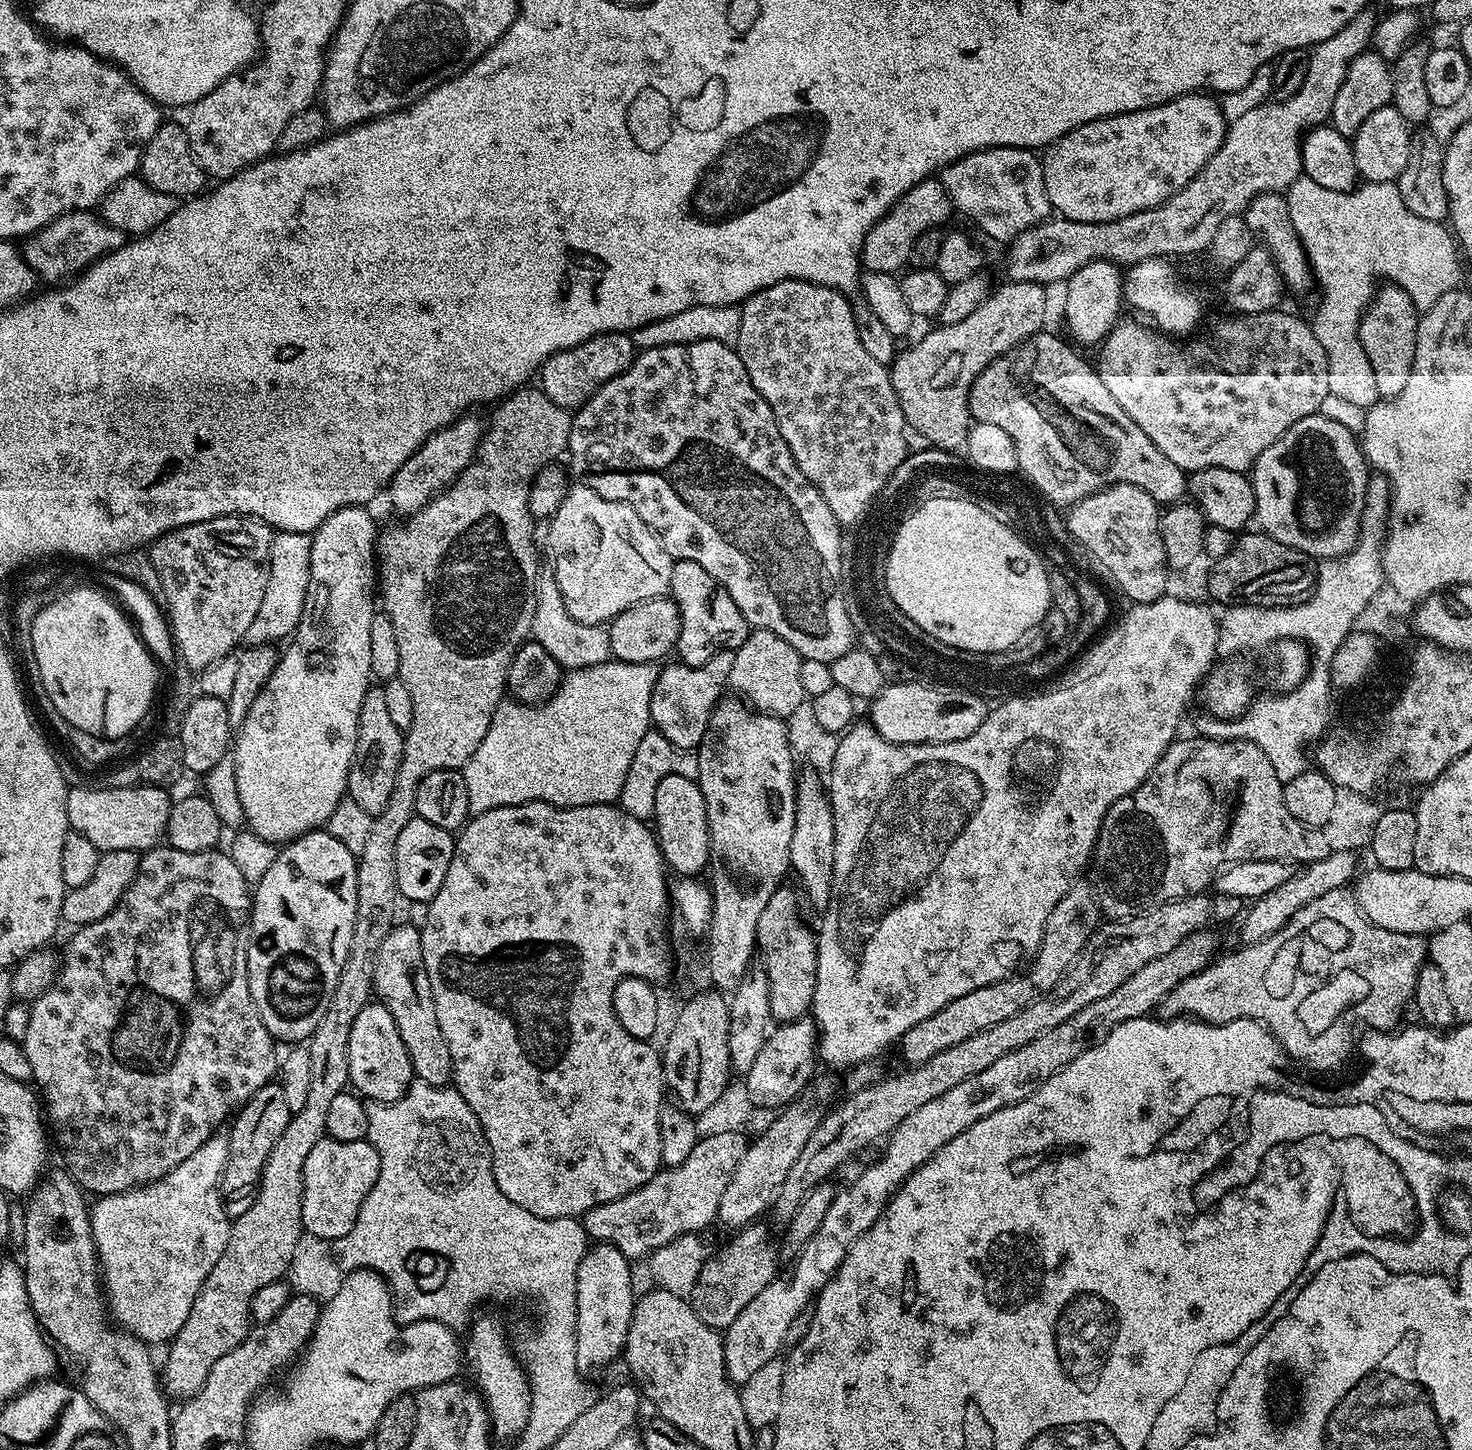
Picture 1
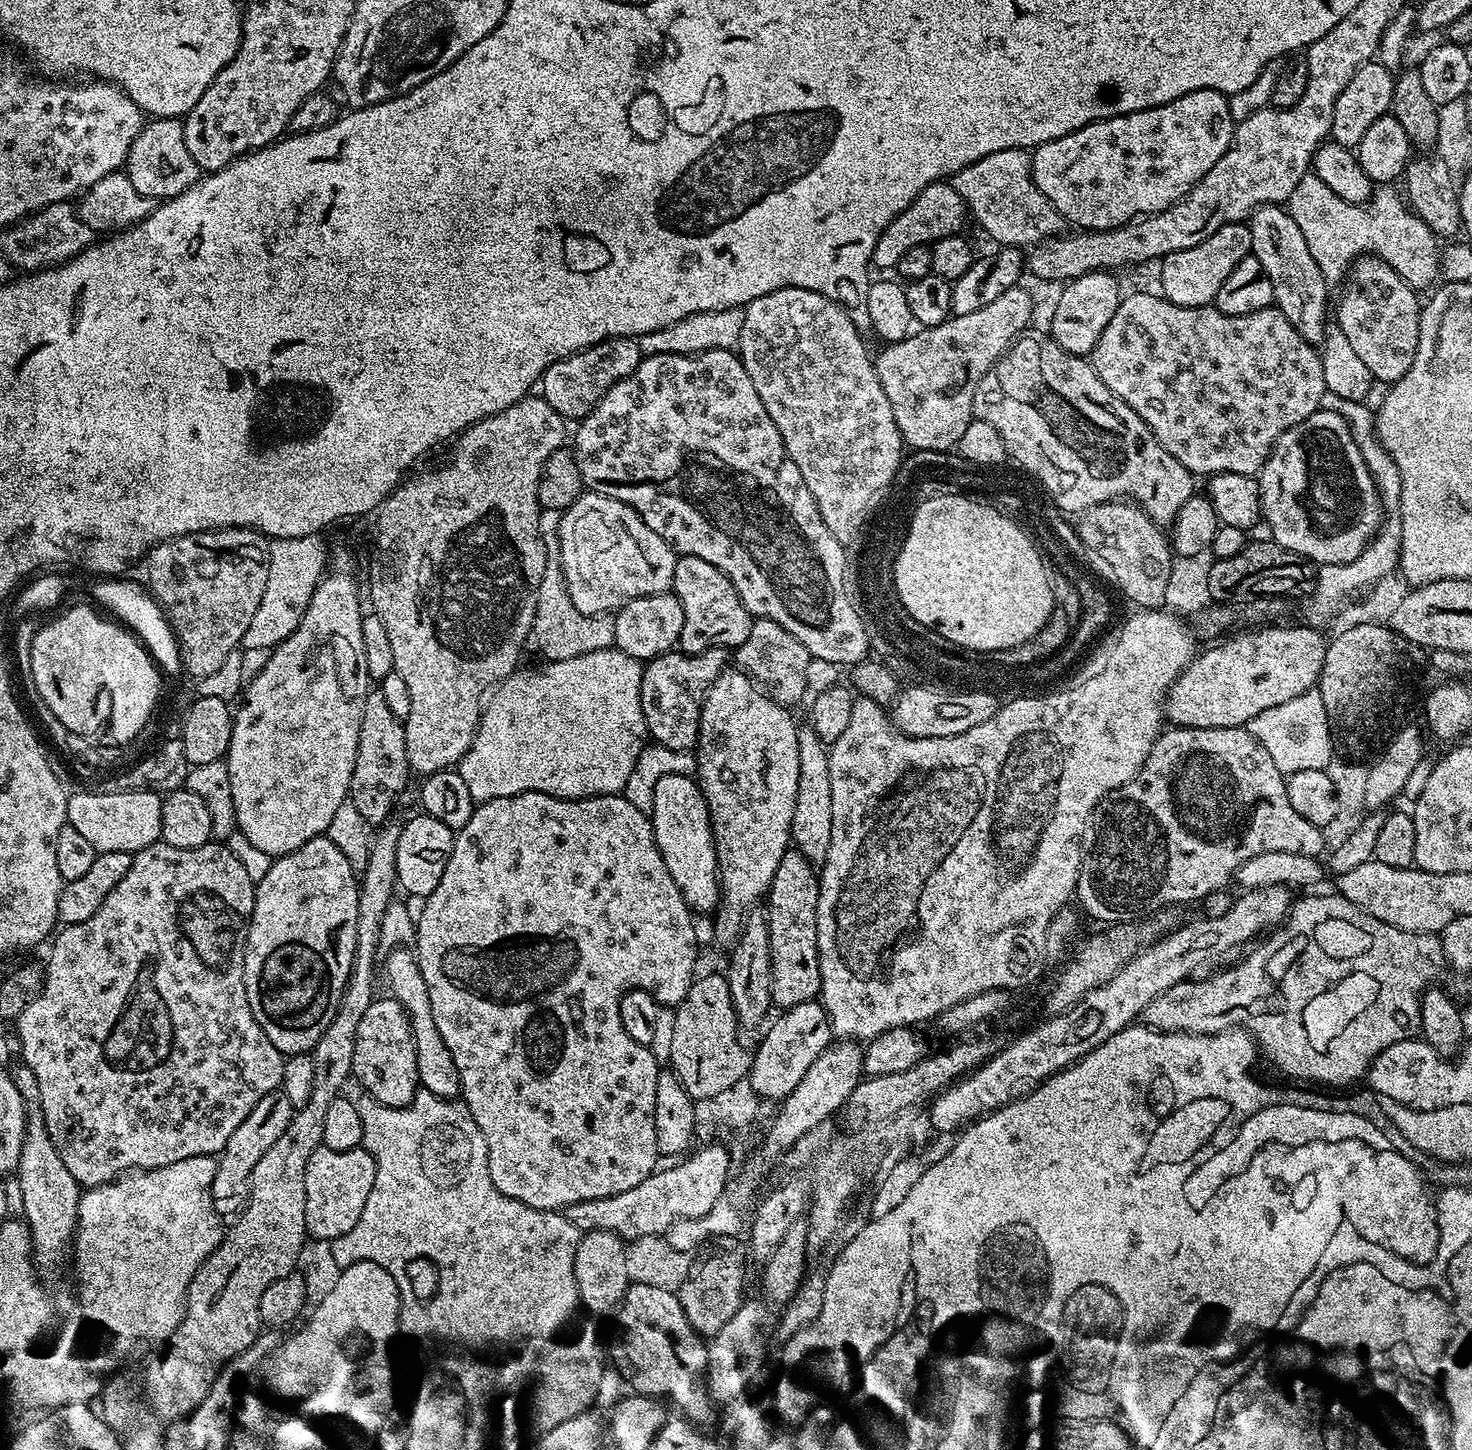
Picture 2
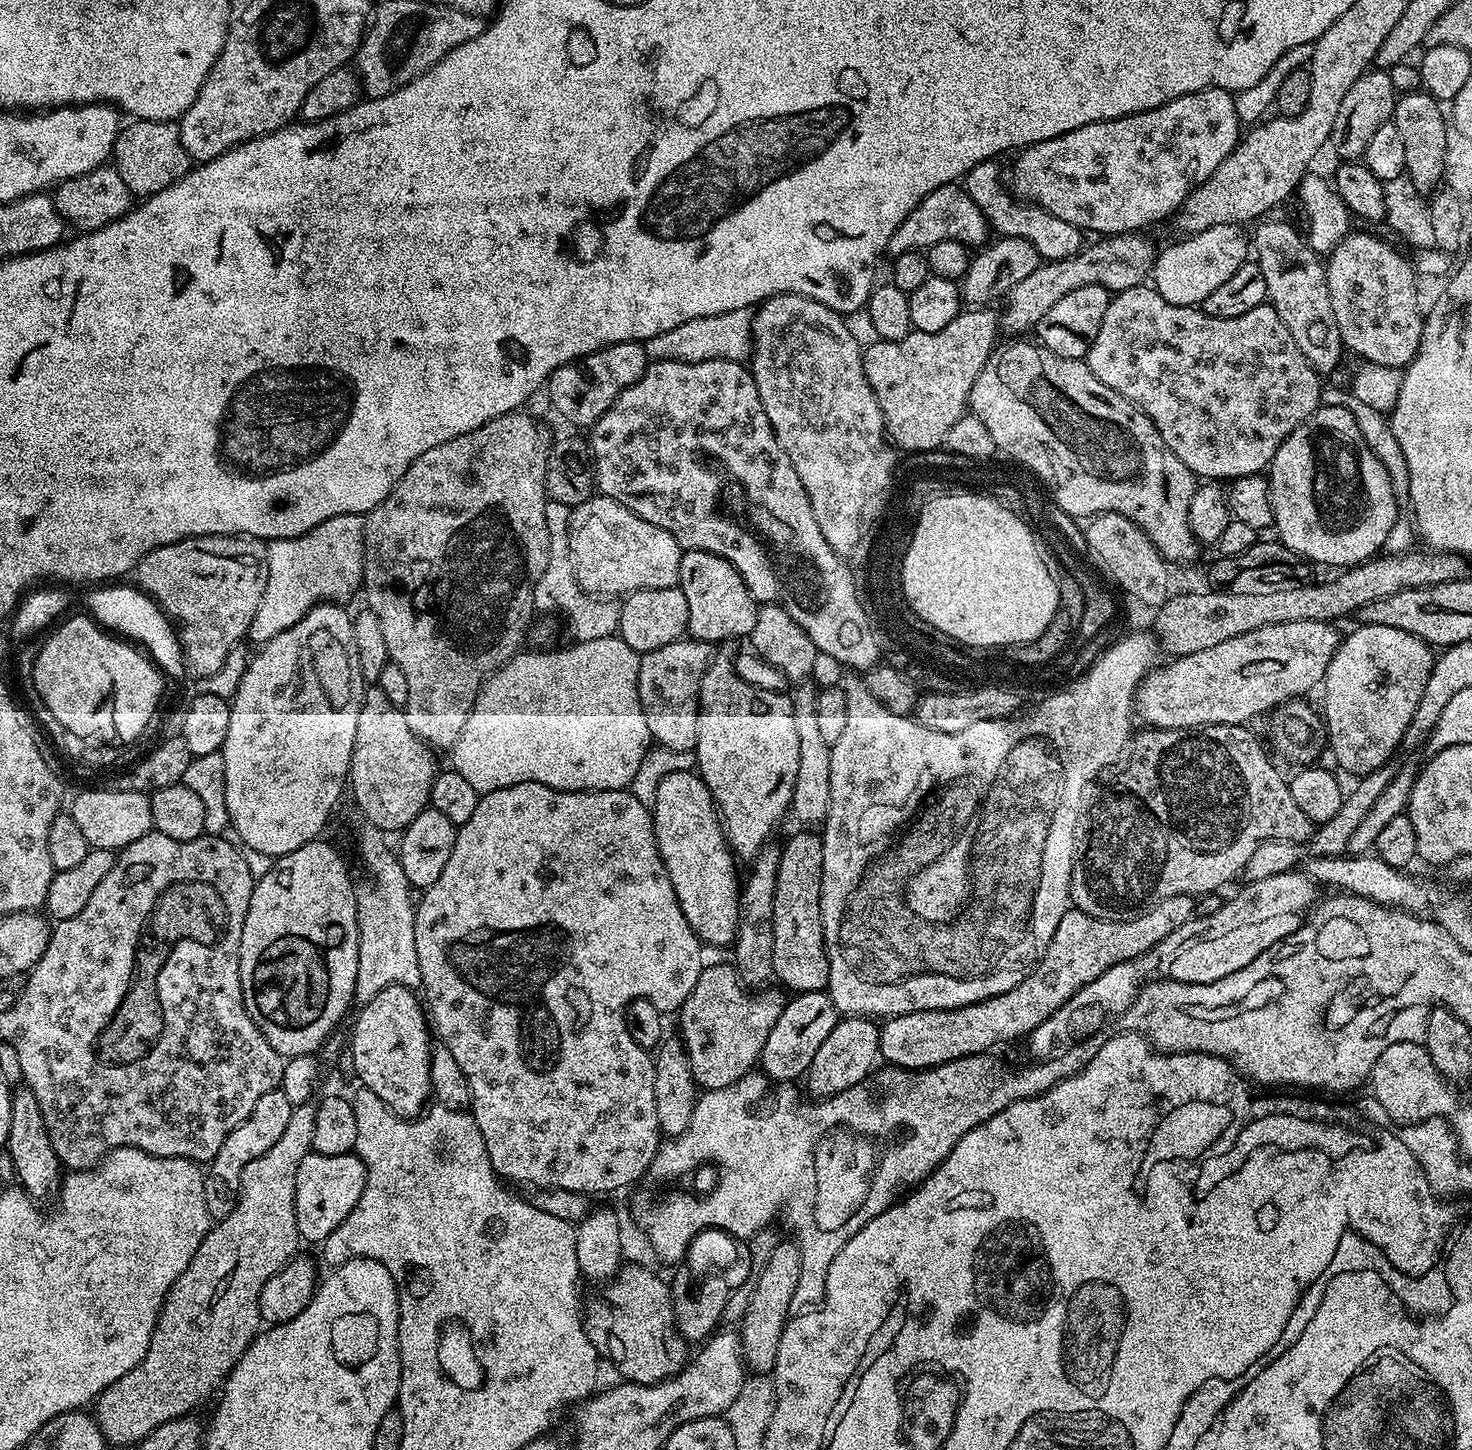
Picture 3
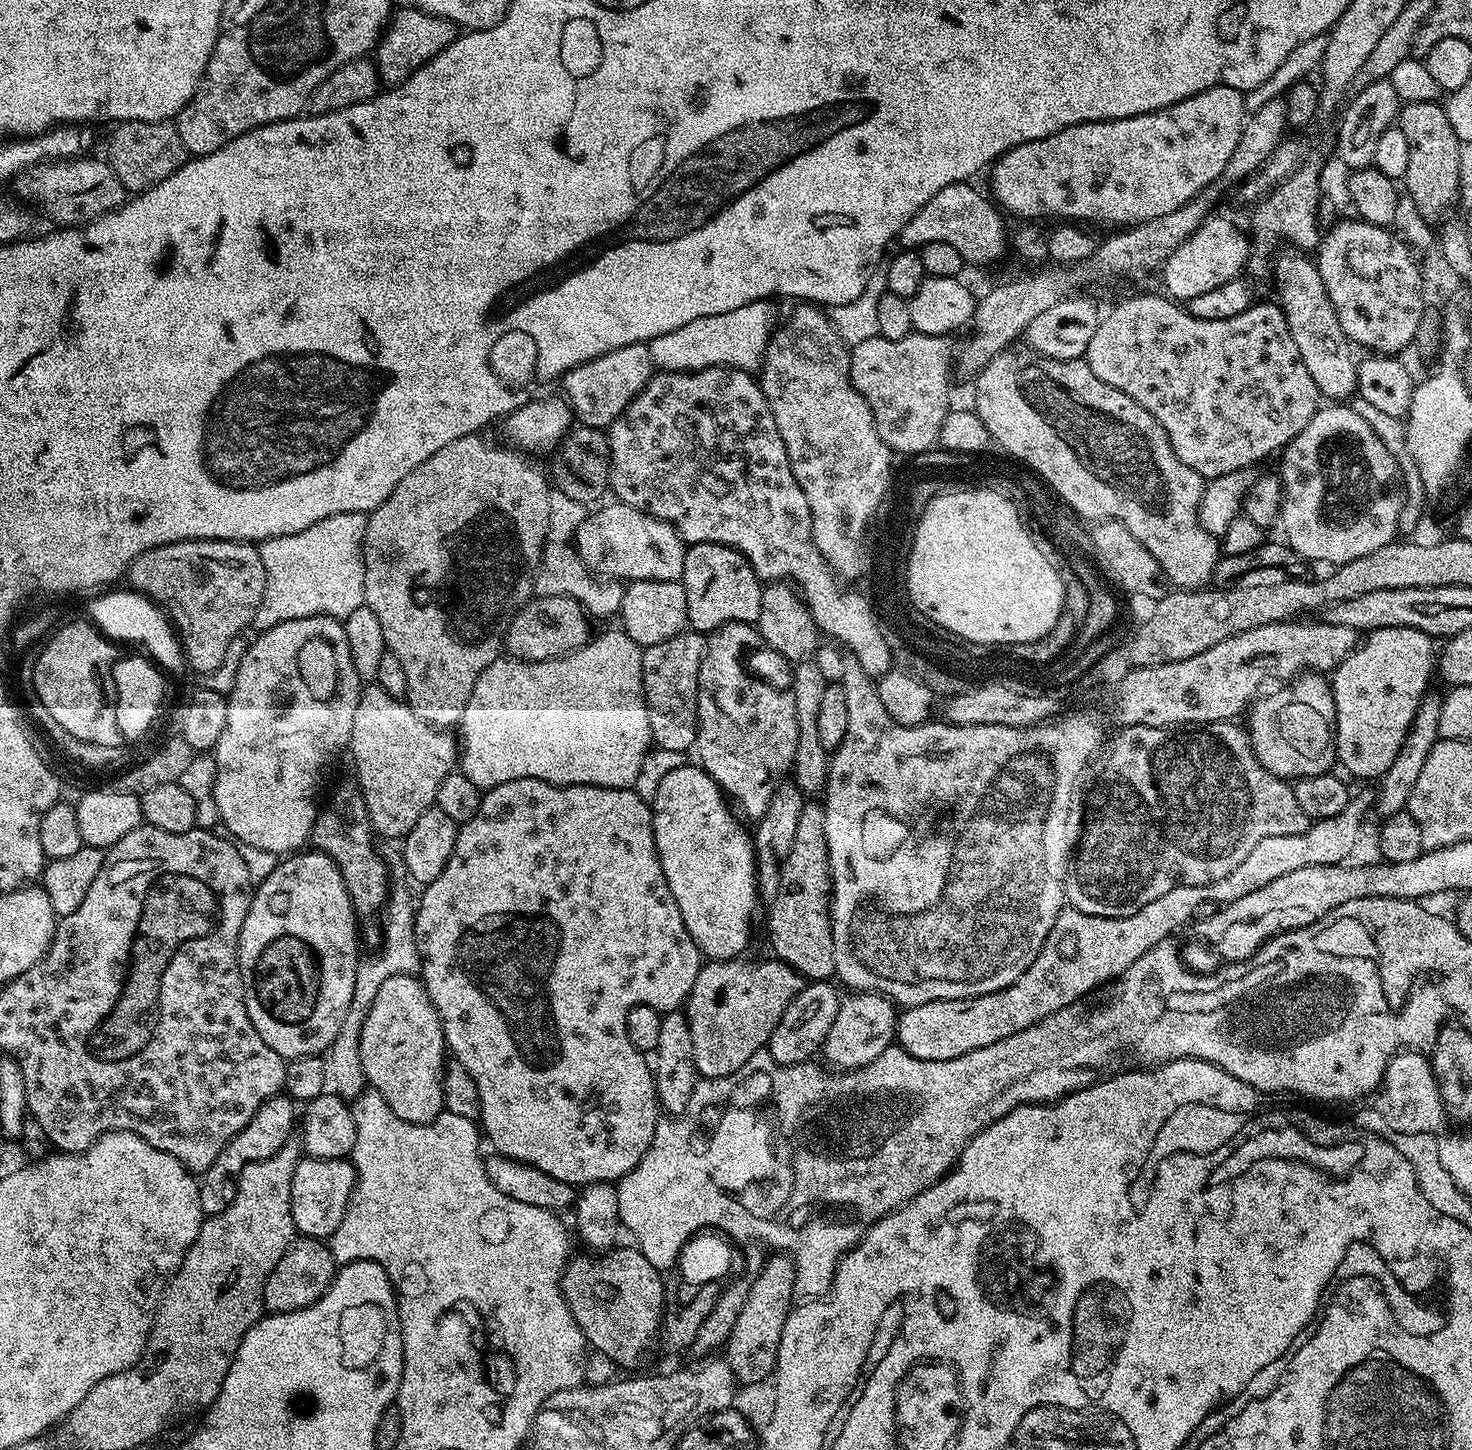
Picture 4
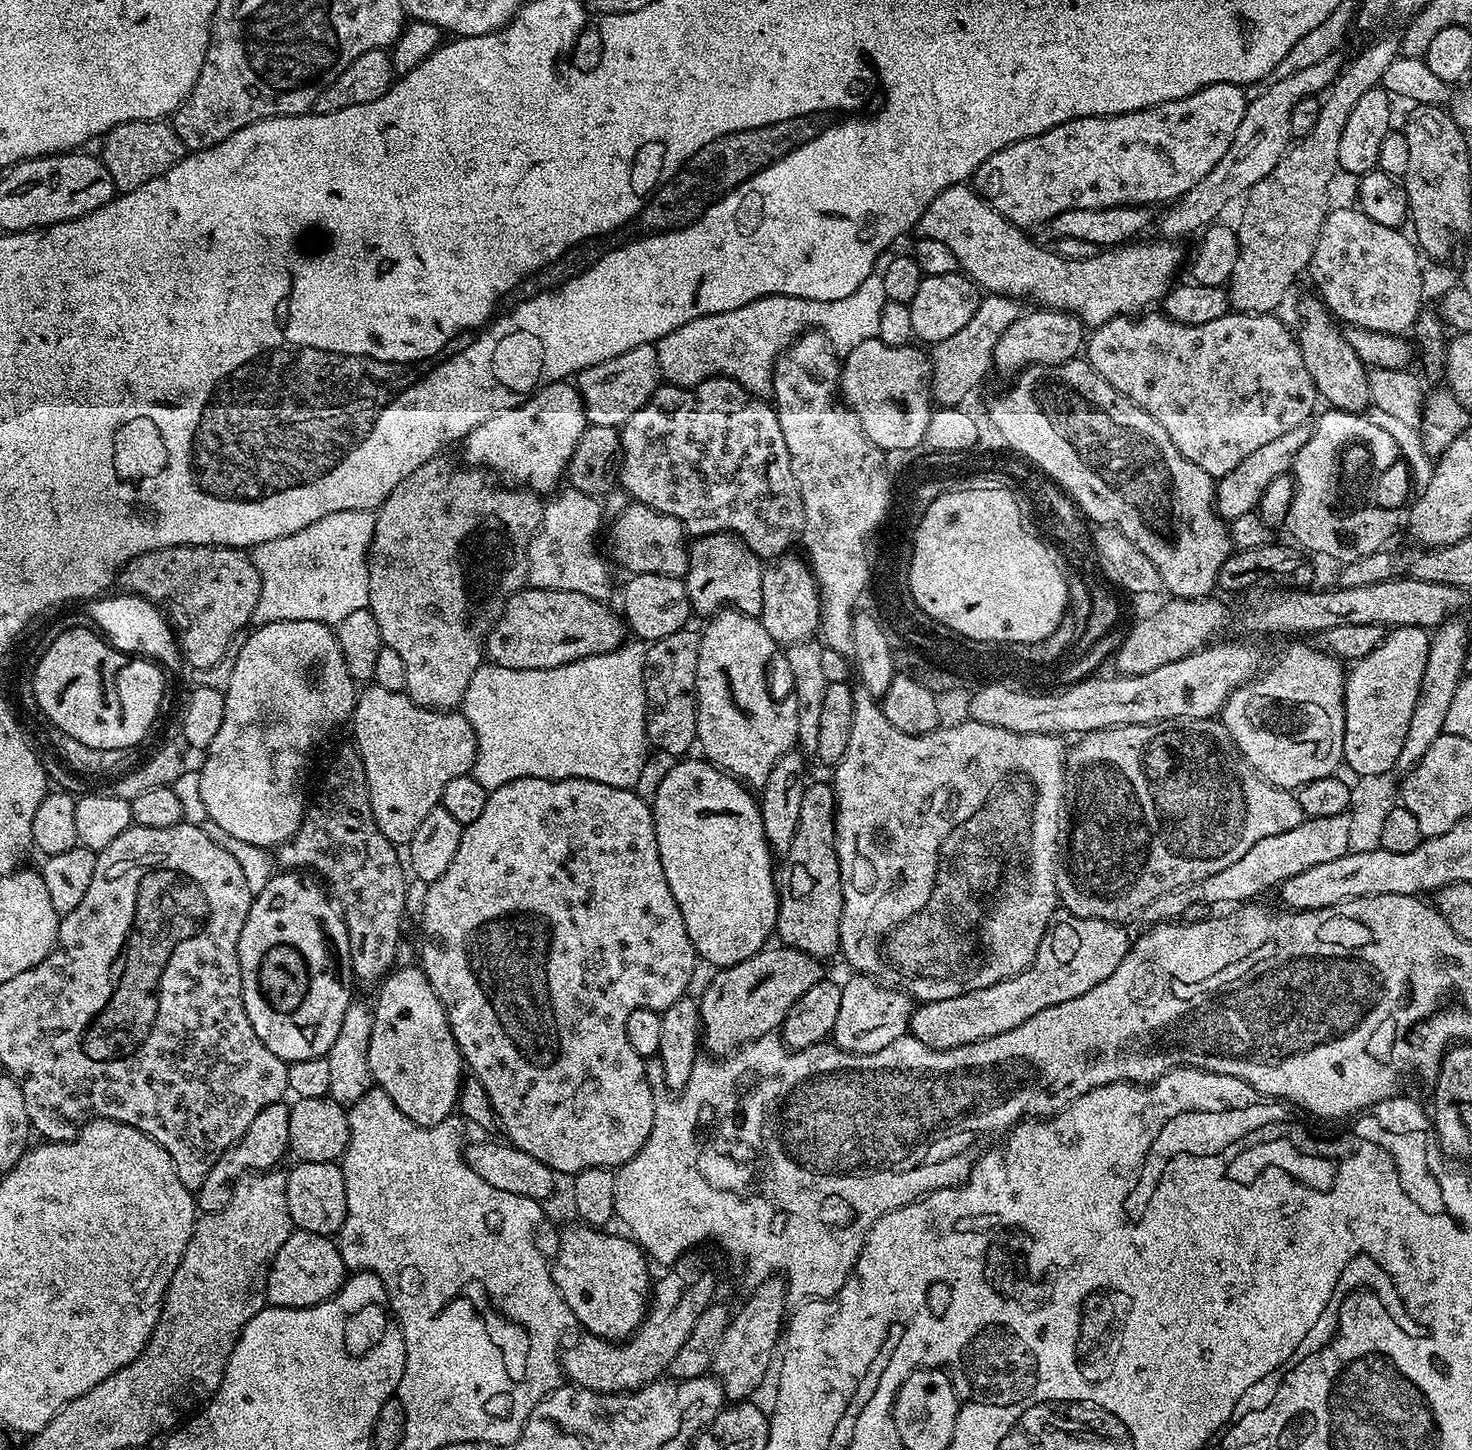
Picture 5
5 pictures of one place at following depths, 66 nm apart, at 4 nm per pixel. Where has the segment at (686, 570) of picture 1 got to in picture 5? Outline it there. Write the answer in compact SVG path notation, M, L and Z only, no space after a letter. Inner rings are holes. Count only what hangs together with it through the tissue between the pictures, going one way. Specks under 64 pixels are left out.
M715 532L697 536L688 549L688 573L682 578L688 601L698 617L711 618L725 608L735 608L747 616L759 617L762 610L762 574L760 557L755 556L738 536Z

